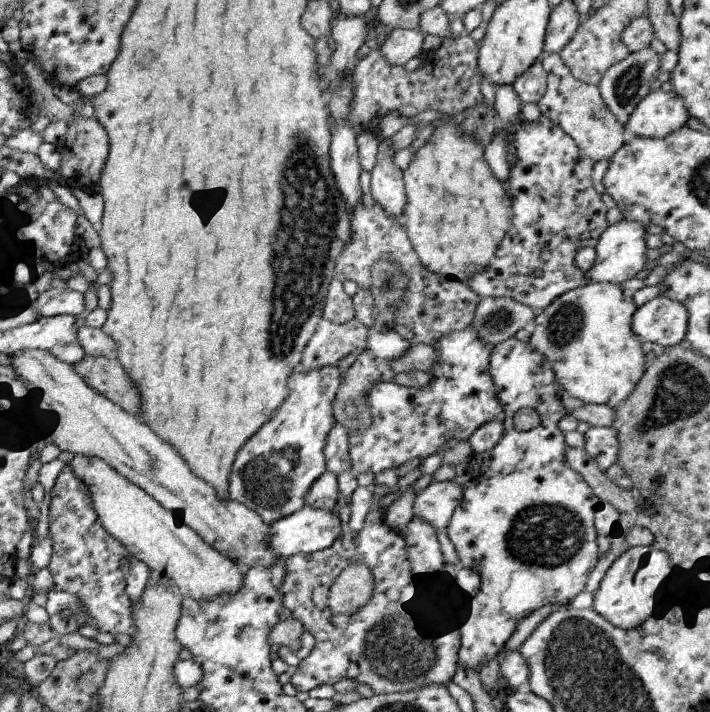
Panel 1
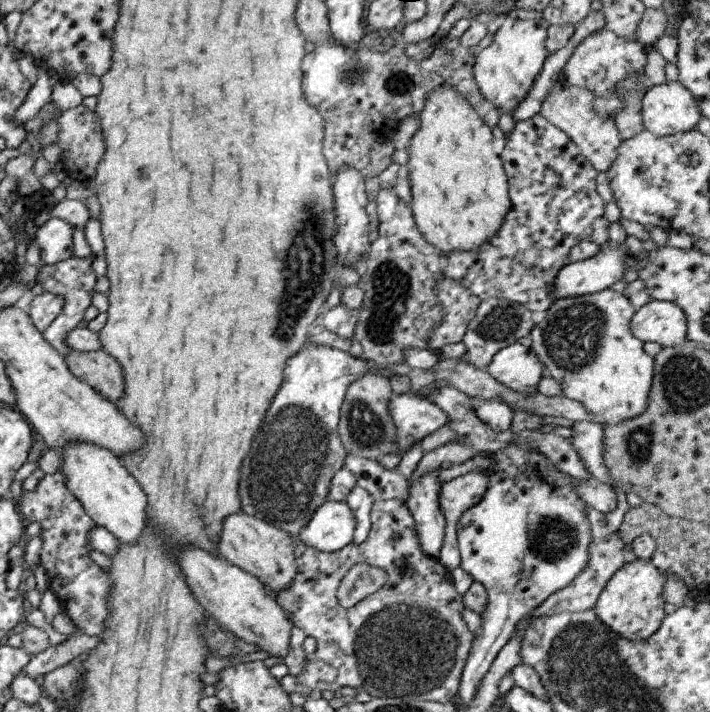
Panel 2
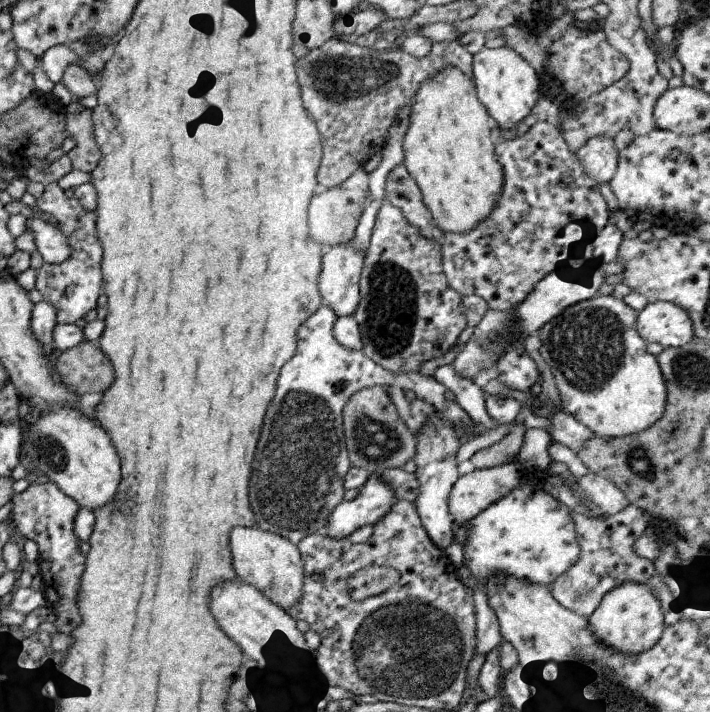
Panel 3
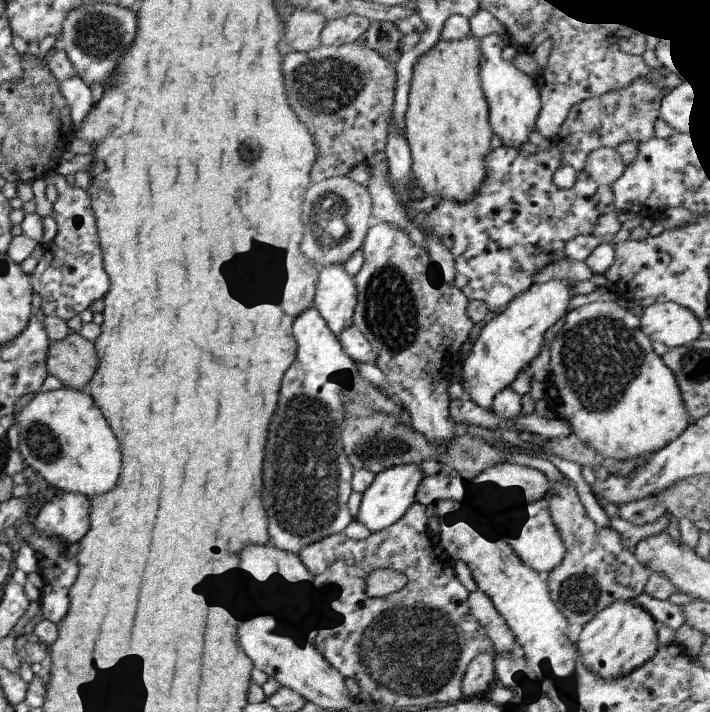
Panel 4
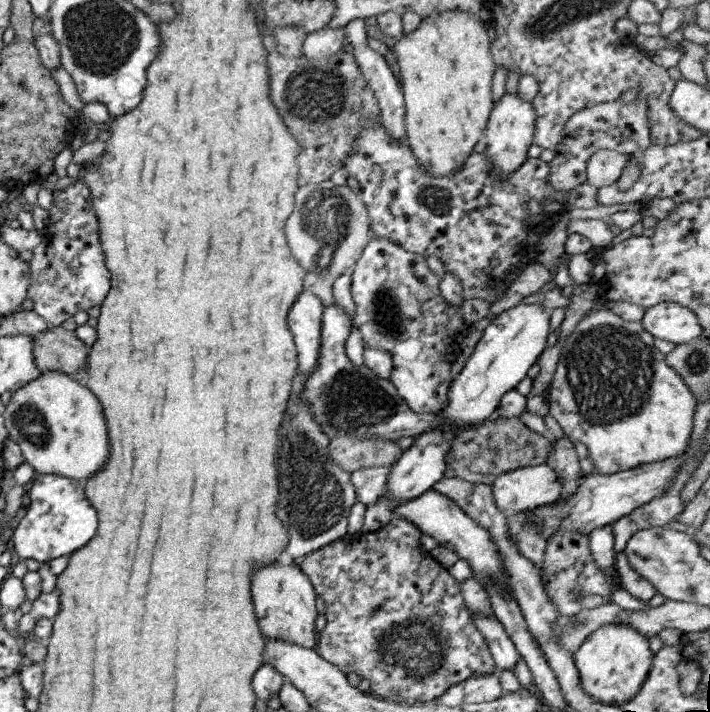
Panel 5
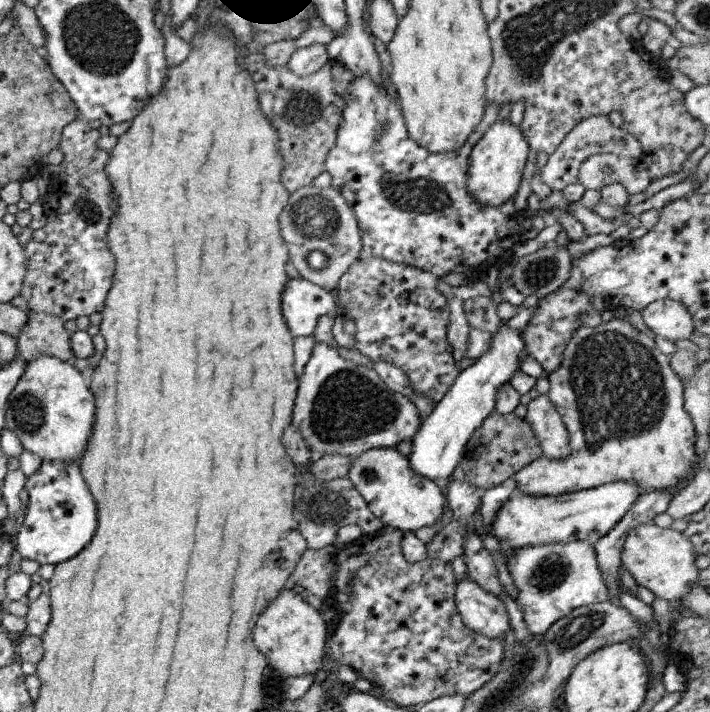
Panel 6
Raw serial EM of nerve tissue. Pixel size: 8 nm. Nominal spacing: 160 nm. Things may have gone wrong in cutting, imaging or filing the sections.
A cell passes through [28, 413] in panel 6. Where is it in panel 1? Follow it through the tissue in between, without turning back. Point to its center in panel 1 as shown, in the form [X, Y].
[127, 513]

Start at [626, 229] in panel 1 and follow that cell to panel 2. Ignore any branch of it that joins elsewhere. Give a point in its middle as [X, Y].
[578, 279]

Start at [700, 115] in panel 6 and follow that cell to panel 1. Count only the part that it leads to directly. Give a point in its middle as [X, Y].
[661, 113]

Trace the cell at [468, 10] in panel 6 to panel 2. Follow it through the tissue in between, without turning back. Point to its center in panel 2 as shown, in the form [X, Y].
[458, 188]

